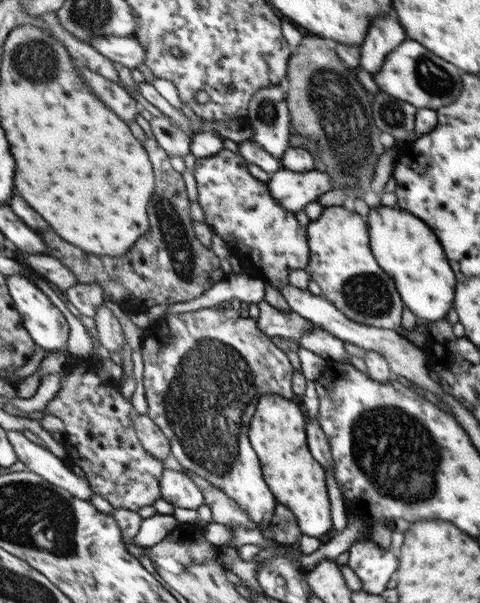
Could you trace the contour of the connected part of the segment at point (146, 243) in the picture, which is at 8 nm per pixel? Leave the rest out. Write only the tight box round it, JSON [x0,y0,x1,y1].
[41,137,226,313]

